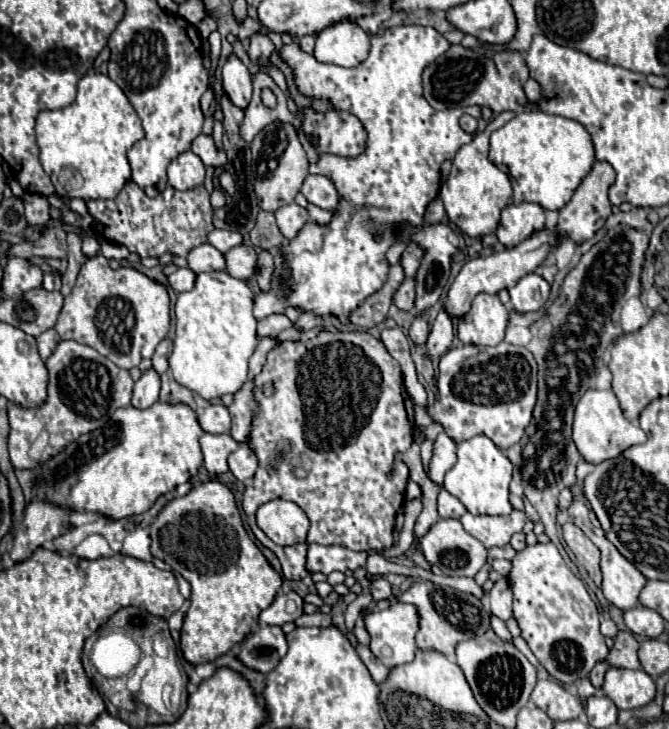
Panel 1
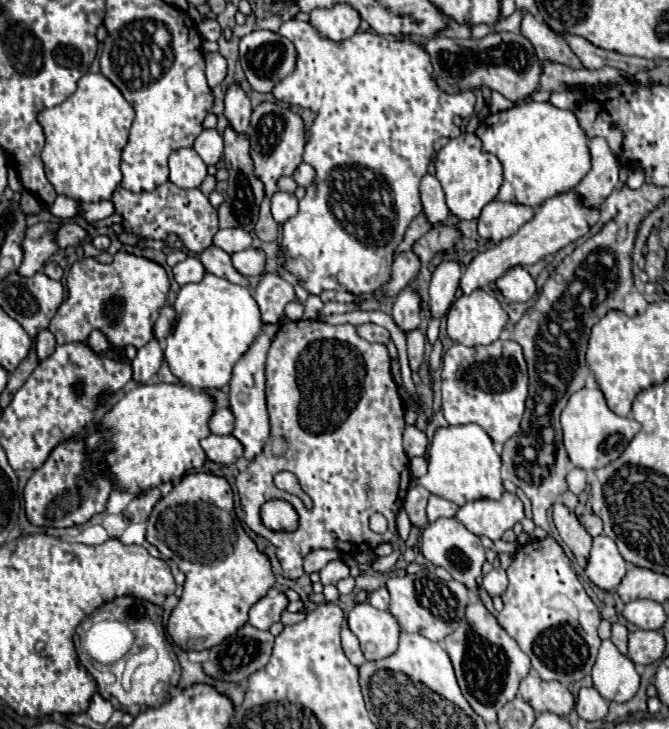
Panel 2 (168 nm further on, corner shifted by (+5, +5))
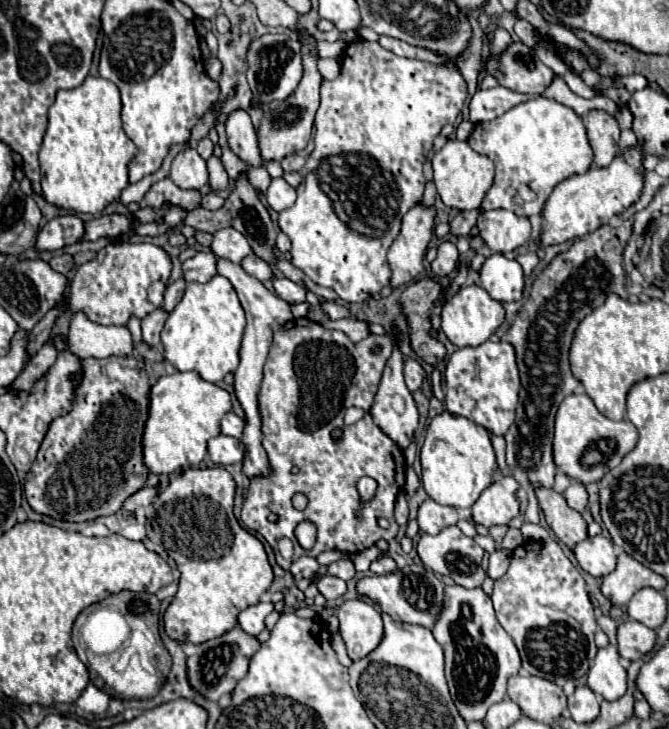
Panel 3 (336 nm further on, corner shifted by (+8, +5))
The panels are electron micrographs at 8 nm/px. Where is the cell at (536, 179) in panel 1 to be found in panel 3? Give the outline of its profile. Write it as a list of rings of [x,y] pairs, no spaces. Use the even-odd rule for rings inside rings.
[[[543,96],[517,104],[491,122],[477,124],[469,136],[469,146],[495,164],[495,180],[481,202],[481,210],[505,208],[521,216],[541,214],[549,194],[559,182],[571,174],[587,172],[593,164],[593,150],[583,120],[571,108]],[[521,186],[535,192],[531,202],[523,202],[519,196]]]

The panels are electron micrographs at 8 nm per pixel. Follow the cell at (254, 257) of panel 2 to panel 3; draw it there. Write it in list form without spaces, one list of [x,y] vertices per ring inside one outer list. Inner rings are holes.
[[[255,254],[247,256],[247,258],[241,262],[241,266],[243,266],[243,270],[245,270],[249,276],[253,276],[253,278],[257,278],[257,280],[261,280],[261,282],[273,278],[271,266],[269,266],[267,262],[263,262],[263,260],[261,260],[259,256],[255,256]]]

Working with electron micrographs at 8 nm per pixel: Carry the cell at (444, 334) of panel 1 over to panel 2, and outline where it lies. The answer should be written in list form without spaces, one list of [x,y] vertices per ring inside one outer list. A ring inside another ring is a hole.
[[[442,262],[430,282],[430,312],[432,318],[444,318],[452,306],[460,282],[460,266],[456,262]]]

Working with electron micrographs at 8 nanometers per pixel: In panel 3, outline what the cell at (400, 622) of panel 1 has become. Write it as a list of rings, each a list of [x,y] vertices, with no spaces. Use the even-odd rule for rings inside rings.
[[[355,598],[345,600],[337,612],[339,634],[347,646],[351,660],[361,660],[377,648],[383,638],[381,614],[373,604]]]

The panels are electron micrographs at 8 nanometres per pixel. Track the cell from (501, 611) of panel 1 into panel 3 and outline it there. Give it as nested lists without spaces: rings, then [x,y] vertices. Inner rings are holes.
[[[495,548],[495,552],[493,552],[491,558],[489,558],[487,574],[489,574],[493,580],[497,580],[497,578],[501,578],[501,576],[505,574],[507,566],[509,566],[509,550],[505,550],[505,548]]]

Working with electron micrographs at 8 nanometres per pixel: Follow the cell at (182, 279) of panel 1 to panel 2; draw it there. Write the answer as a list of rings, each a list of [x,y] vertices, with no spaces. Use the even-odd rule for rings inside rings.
[[[188,256],[184,262],[180,262],[172,268],[172,274],[174,274],[174,280],[180,286],[184,286],[184,284],[190,284],[190,282],[200,282],[204,278],[206,270],[196,256]]]

